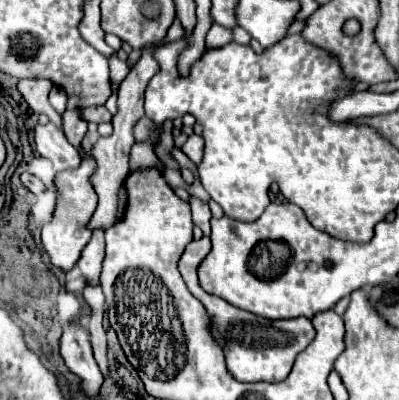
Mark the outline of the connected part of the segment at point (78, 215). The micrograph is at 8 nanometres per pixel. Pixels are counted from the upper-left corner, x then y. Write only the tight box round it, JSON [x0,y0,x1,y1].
[42,159,96,273]

